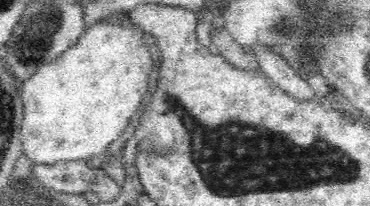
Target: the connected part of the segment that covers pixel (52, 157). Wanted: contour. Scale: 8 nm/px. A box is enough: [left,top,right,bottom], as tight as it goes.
[20,23,156,165]

